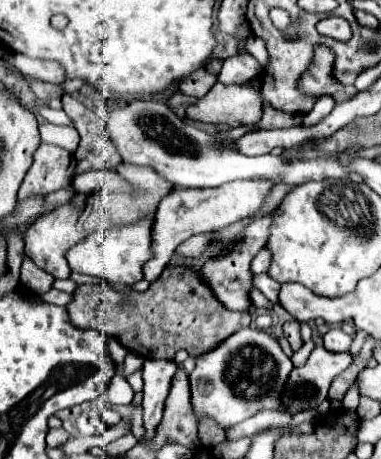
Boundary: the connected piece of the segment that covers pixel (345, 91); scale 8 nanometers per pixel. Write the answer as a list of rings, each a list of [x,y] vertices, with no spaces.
[[[318,47],[314,61],[310,63],[308,71],[302,77],[304,85],[300,89],[312,97],[330,95],[332,99],[338,99],[338,97],[346,95],[346,99],[350,99],[356,93],[356,89],[354,87],[342,87],[332,79],[332,63],[334,63],[334,53],[330,49]]]

